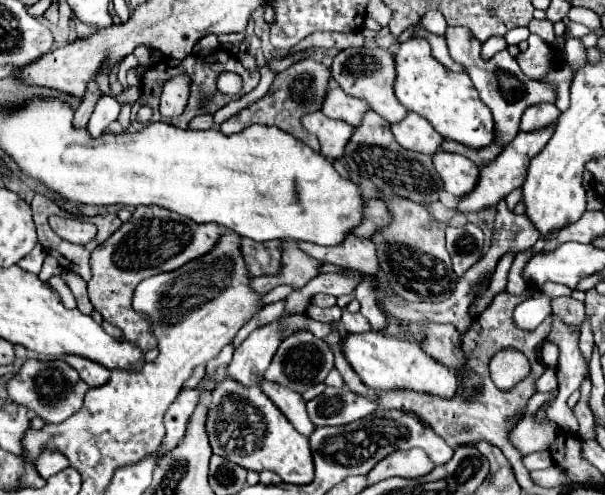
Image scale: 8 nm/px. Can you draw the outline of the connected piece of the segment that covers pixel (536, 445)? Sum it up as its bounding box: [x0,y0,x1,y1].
[511,415,555,455]

